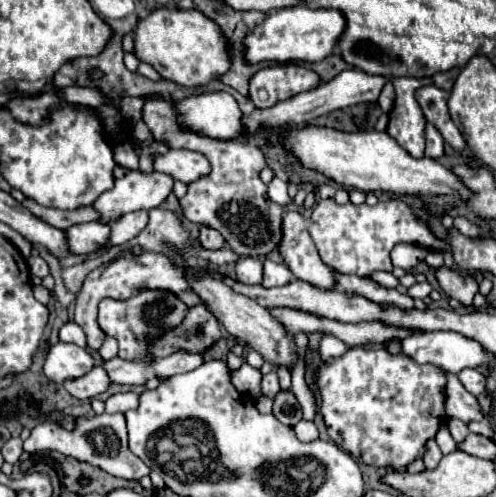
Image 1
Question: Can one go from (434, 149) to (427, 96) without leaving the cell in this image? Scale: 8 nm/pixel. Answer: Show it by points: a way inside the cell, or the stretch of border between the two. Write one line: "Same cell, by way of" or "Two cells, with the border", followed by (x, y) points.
Two cells, with the border (428, 122), (432, 123), (437, 128), (437, 131), (439, 131), (439, 133), (443, 136), (446, 145)

